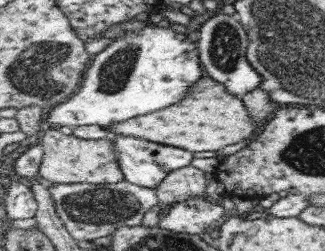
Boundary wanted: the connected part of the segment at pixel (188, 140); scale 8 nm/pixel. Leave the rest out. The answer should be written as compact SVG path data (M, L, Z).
M205 75L188 93L188 99L167 107L166 111L151 115L132 117L128 121L112 125L113 135L144 138L164 145L173 145L196 153L196 151L220 151L234 143L250 139L256 131L256 122L241 96L228 92L227 86Z

